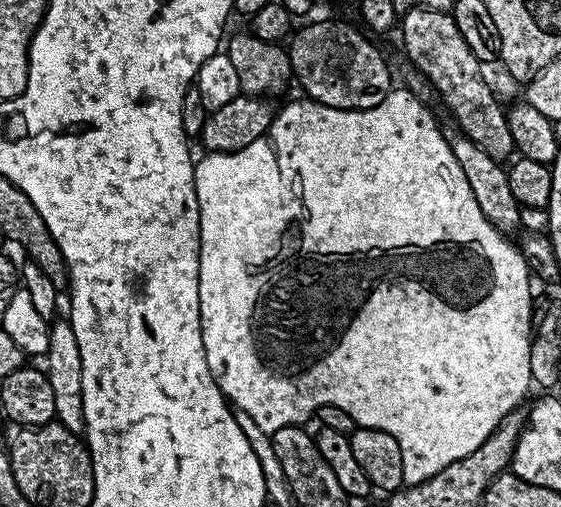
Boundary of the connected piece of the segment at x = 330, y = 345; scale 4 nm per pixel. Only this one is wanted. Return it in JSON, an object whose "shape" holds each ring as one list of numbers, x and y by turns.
{"shape":[[393,88,387,93,385,100,381,100,381,104,364,110,342,110,320,102,302,101,289,103,280,114,278,111,272,117,271,127,257,140,253,140,249,148,241,148,237,152,228,154,207,152,202,155,203,159,200,157,196,161,195,191,199,205,199,307,201,308,199,319,205,344,205,360,209,364,209,372,214,376,228,403,252,417,253,424,257,424,257,428,261,428,266,434,272,435,276,430,286,426,303,426,310,418,314,419,323,406,341,408,341,412,349,412,356,427,364,426,389,432,389,436,393,436,397,444,401,444,401,464,405,464,404,483,408,486,419,486,425,480,437,476,441,468,449,468,449,464,469,456,469,452,477,452,477,448,481,448,481,444,485,444,487,437,499,427,503,417,520,405,519,401,526,396,527,389,532,388,529,356,533,337,531,324,533,275,528,269,520,247,515,242,511,243,512,239,508,235,493,228,489,220,485,220,485,212,481,212,481,207,477,205,477,199,473,197,473,191,469,188,469,180,465,180,465,172,461,172,461,164,457,164,457,156,453,156,449,144,443,138,440,123,435,123,435,118,431,115,431,110,427,107,428,103,424,99,406,88,400,88,400,90]]}

